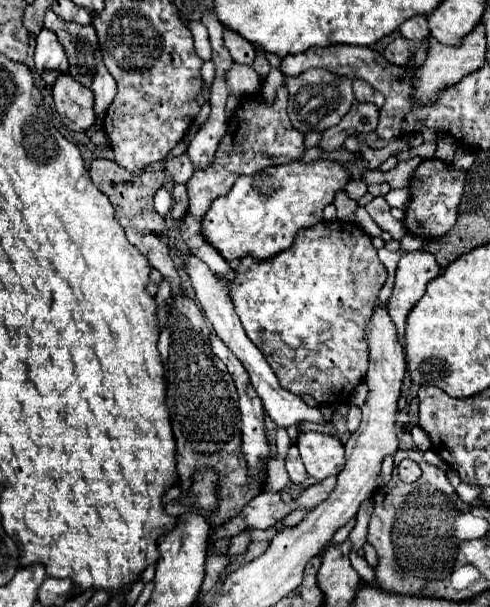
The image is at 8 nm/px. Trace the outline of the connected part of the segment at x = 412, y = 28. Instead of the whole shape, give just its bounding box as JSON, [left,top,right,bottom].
[401,17,429,41]

